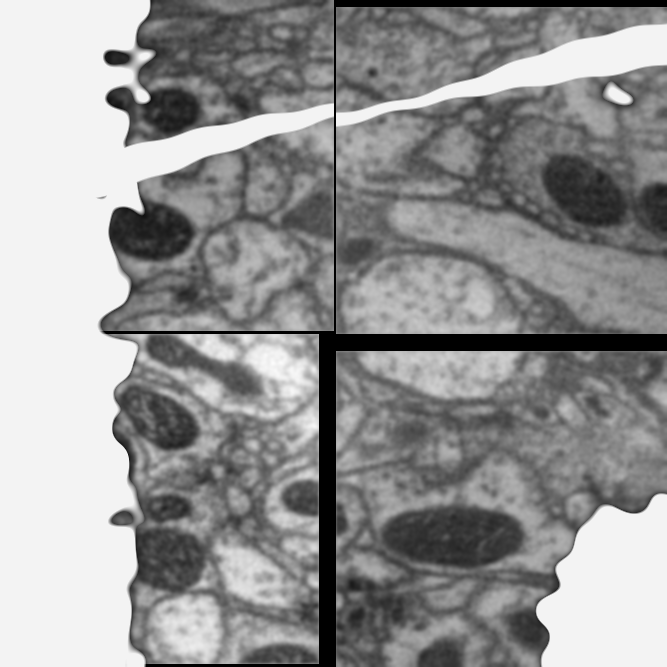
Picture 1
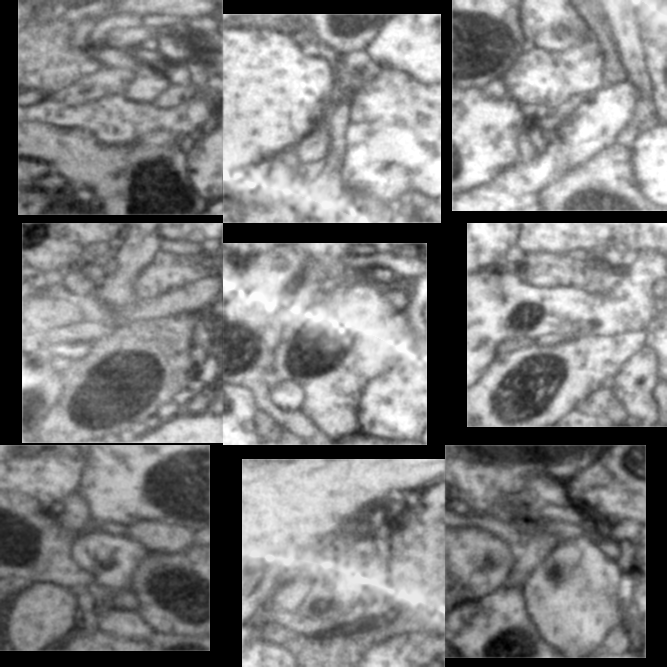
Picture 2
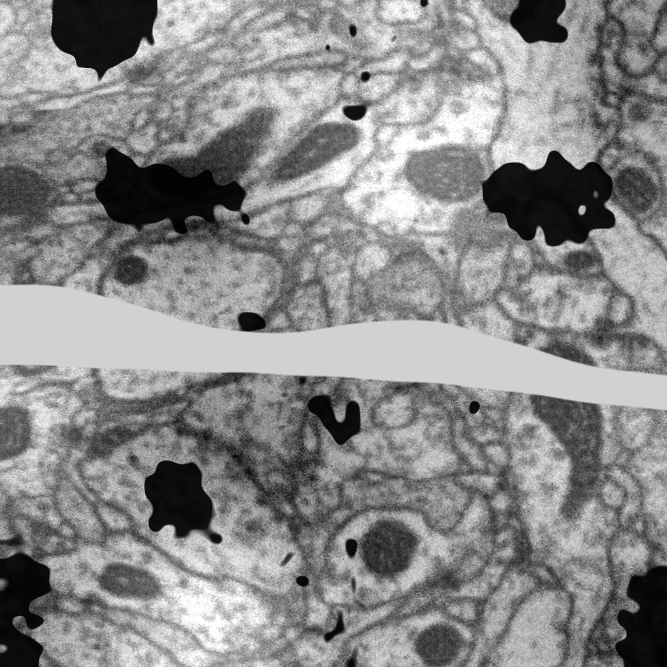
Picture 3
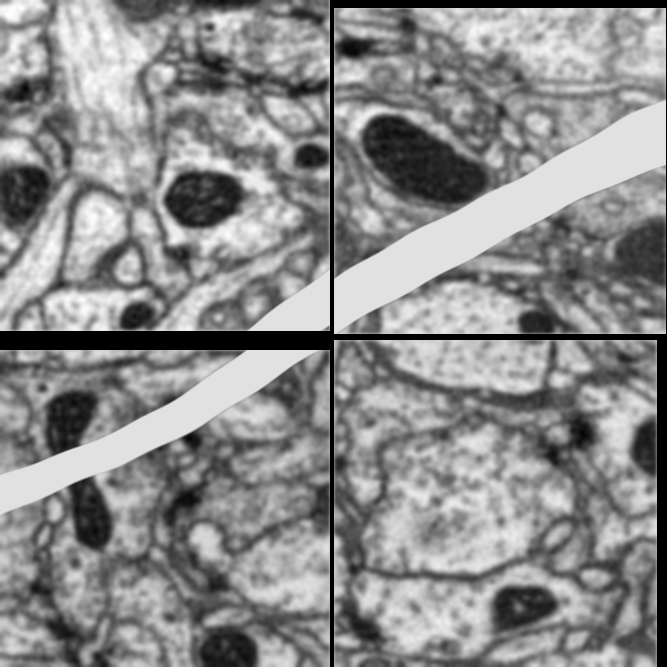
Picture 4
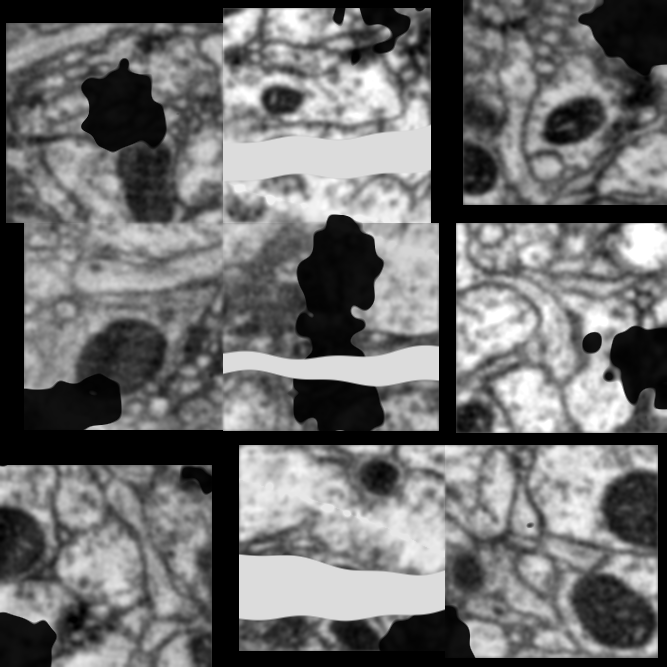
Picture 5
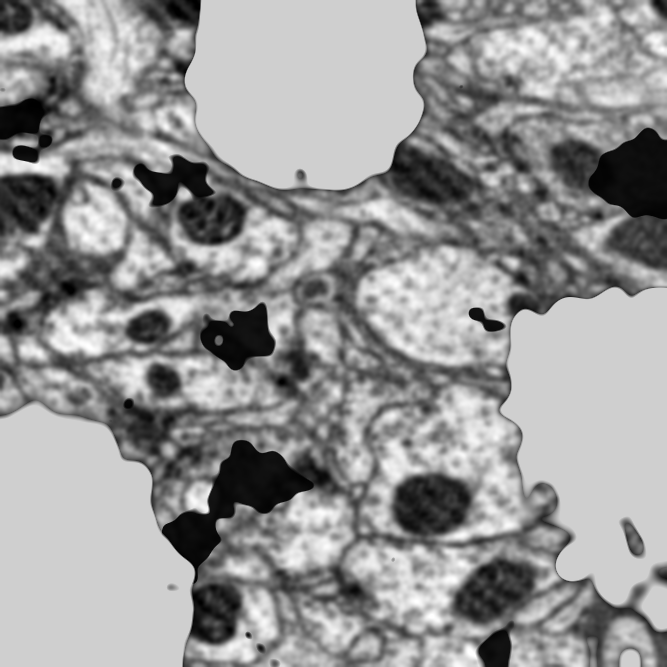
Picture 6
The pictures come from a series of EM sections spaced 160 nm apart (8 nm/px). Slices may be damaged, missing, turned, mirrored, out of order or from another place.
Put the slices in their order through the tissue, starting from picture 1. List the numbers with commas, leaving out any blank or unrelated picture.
1, 2, 5, 6, 4, 3

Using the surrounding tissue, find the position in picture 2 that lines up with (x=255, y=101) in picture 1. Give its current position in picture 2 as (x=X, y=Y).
(x=218, y=109)

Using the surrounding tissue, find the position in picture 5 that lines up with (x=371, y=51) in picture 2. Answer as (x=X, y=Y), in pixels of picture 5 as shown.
(x=392, y=450)

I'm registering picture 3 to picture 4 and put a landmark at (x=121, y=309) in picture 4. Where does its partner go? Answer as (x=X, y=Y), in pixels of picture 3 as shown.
(x=539, y=294)

